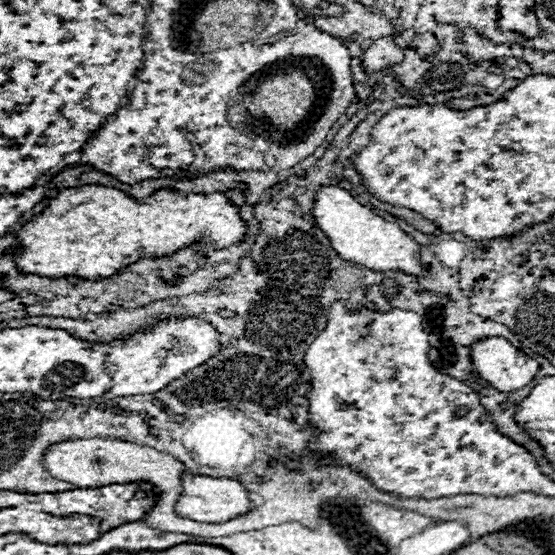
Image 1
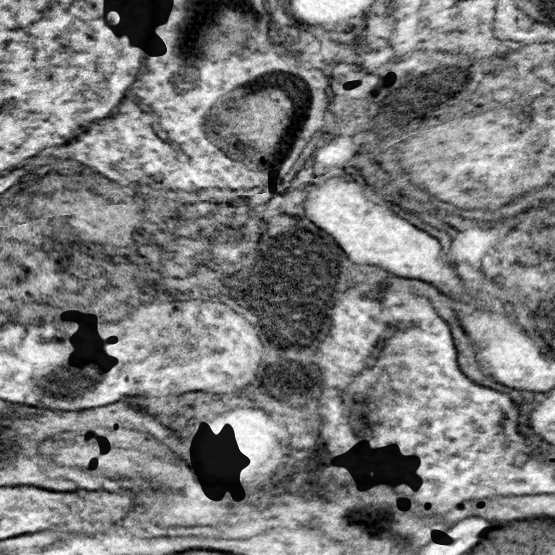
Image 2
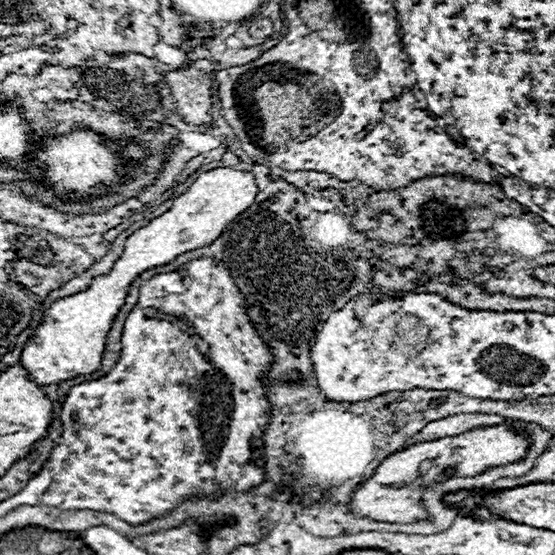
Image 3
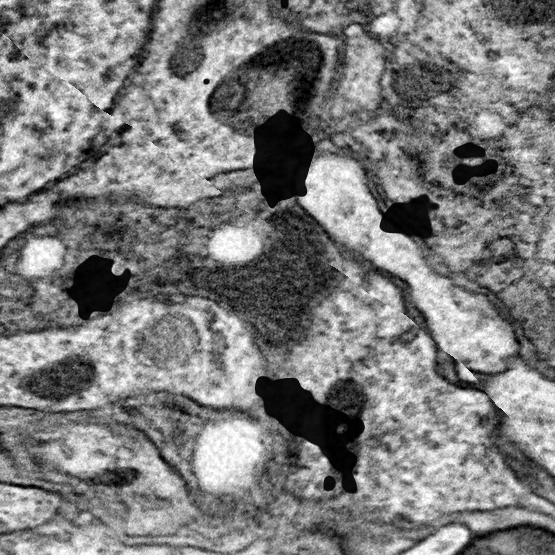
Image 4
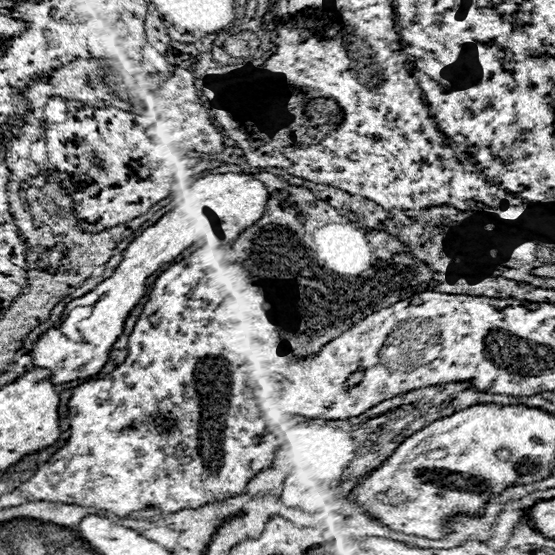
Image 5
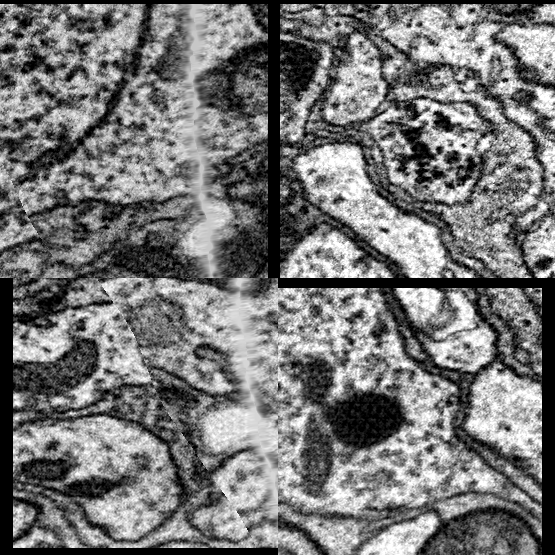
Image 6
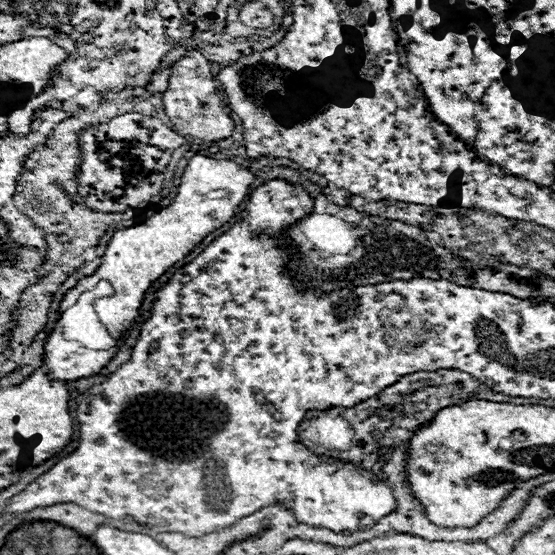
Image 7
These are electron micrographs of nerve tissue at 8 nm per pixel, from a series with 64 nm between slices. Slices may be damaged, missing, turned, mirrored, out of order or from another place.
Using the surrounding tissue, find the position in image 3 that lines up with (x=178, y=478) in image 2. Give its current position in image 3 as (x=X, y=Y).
(x=388, y=475)

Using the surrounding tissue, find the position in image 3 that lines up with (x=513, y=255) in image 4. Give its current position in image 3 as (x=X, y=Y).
(x=18, y=255)

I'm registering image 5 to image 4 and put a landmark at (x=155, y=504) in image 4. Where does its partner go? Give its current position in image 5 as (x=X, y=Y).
(x=387, y=500)

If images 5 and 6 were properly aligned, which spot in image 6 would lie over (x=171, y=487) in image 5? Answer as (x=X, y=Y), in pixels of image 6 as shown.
(x=358, y=485)

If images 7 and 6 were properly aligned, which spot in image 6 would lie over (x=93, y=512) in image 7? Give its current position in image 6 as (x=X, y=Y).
(x=439, y=503)

